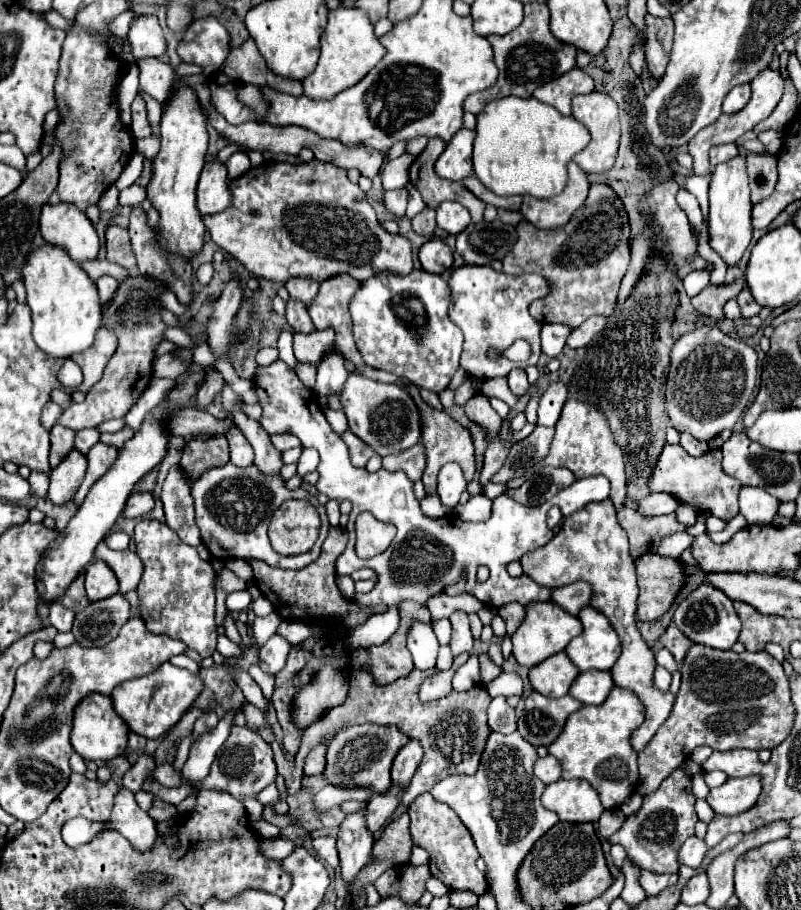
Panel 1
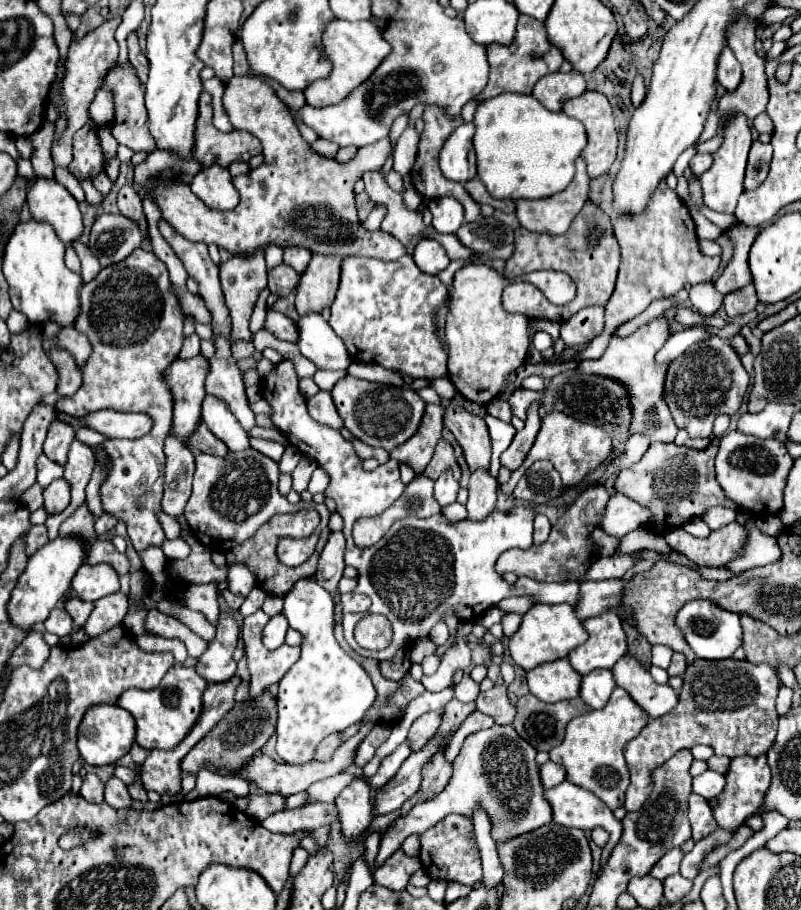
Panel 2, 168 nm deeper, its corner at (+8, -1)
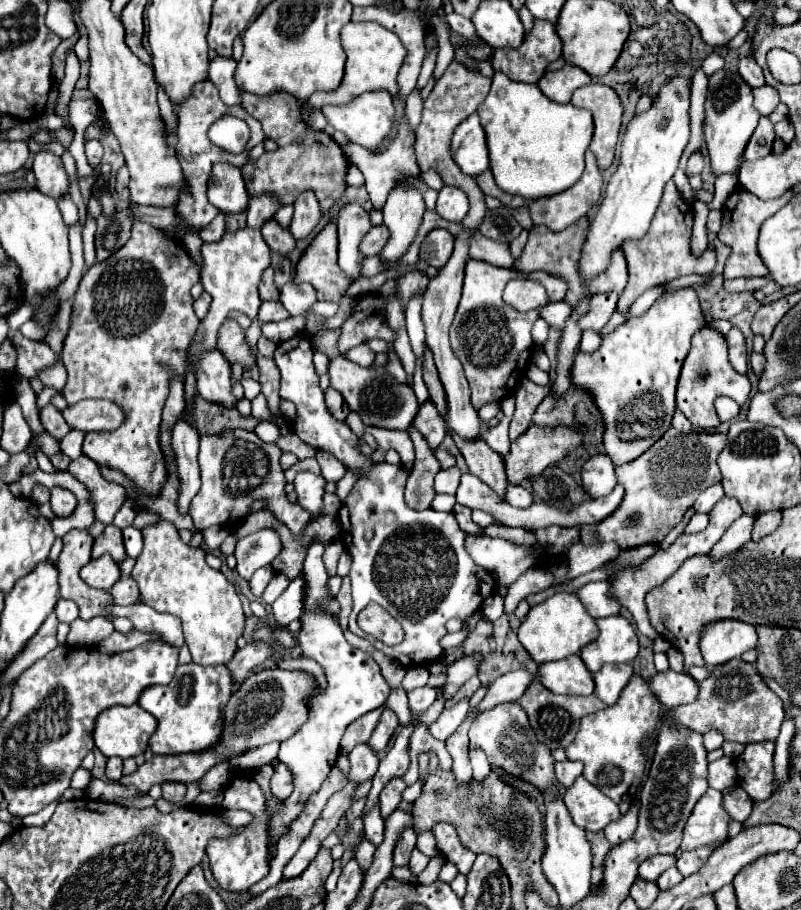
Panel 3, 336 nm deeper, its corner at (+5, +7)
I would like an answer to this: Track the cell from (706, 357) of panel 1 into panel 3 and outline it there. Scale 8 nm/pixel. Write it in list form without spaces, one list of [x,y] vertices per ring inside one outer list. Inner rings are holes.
[[[700,329],[692,337],[692,349],[684,359],[680,379],[678,379],[678,391],[676,391],[676,407],[692,421],[694,427],[700,429],[712,429],[720,425],[720,419],[714,411],[714,399],[718,395],[728,395],[738,405],[744,405],[750,393],[750,379],[748,375],[740,375],[732,369],[728,361],[728,345],[722,333],[714,329]]]

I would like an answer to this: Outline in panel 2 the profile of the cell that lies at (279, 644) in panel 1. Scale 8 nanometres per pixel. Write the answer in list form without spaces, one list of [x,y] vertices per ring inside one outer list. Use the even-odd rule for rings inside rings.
[[[283,613],[271,617],[271,621],[265,625],[263,629],[263,643],[267,649],[277,649],[285,643],[285,633],[287,633],[289,625]]]

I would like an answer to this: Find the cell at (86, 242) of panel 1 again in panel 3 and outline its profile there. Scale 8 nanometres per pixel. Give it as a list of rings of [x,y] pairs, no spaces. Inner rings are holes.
[[[48,151],[38,153],[32,171],[36,175],[36,189],[42,191],[44,195],[60,199],[68,193],[68,175],[64,171],[60,157],[56,157],[54,153]]]

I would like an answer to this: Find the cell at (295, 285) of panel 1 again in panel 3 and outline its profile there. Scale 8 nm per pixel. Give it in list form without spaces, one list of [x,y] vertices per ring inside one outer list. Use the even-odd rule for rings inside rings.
[[[306,191],[294,203],[294,217],[290,223],[290,233],[296,241],[302,241],[320,221],[320,207],[312,191]]]

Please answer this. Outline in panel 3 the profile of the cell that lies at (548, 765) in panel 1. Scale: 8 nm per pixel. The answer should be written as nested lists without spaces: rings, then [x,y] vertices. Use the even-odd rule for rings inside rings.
[[[556,761],[554,763],[556,779],[564,785],[570,787],[578,775],[582,775],[582,761]]]

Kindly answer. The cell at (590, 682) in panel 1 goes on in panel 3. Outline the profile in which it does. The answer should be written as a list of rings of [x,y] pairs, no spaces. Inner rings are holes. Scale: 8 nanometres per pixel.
[[[624,663],[624,665],[604,665],[604,669],[600,669],[592,675],[594,683],[596,683],[594,693],[606,705],[612,705],[618,699],[624,685],[628,683],[630,675],[632,675],[632,665],[628,665],[628,663]]]

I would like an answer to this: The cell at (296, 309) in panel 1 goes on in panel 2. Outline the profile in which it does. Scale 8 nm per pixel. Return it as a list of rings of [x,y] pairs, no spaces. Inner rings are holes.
[[[281,263],[269,271],[269,291],[277,293],[279,297],[289,295],[297,287],[297,281],[299,281],[297,271],[285,263]]]

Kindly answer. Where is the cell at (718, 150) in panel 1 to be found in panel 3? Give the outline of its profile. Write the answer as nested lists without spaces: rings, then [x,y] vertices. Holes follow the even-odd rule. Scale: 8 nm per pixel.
[[[694,153],[690,159],[688,159],[688,169],[686,169],[686,175],[692,177],[692,175],[700,175],[702,173],[702,167],[704,167],[704,157],[702,153]]]

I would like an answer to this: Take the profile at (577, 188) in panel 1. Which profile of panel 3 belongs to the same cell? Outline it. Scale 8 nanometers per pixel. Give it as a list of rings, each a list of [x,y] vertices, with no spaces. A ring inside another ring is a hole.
[[[586,151],[586,169],[578,183],[562,193],[556,193],[552,197],[540,197],[528,203],[532,223],[546,225],[552,231],[562,231],[590,211],[590,207],[600,199],[600,191],[602,173],[596,165],[596,157]]]

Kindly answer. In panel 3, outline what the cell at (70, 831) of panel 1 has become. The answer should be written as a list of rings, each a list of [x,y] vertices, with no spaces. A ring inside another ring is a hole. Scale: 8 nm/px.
[[[120,757],[108,759],[106,777],[108,777],[108,779],[114,779],[114,781],[120,781],[120,779],[122,779],[122,759],[120,759]]]

